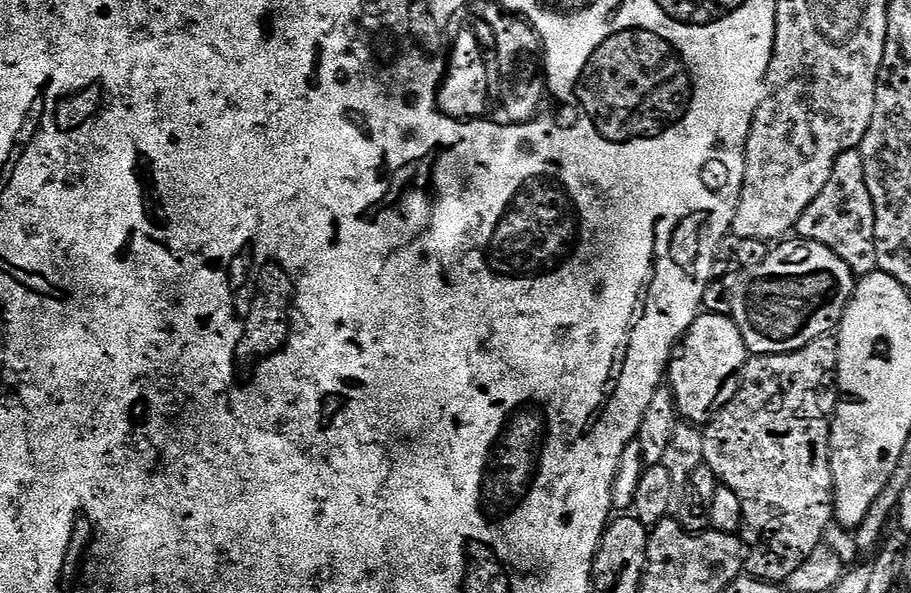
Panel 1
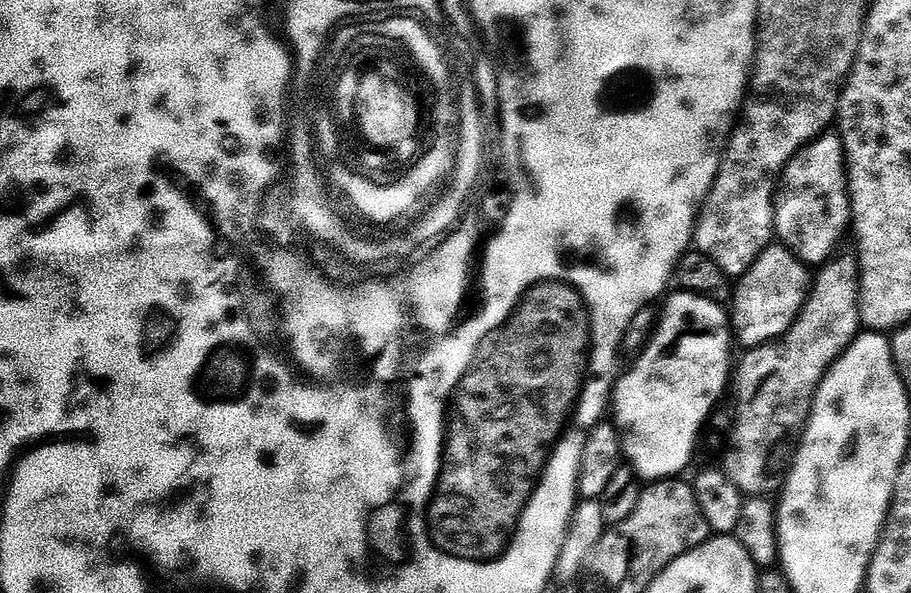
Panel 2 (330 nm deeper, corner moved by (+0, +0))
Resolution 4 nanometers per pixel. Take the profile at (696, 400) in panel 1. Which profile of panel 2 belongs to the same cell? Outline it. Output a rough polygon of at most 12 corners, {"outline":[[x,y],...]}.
{"outline":[[683,290],[614,385],[623,455],[681,475],[730,384],[729,313]]}

